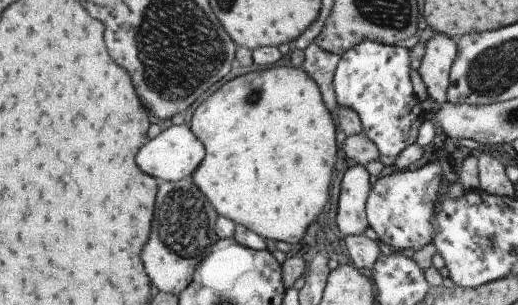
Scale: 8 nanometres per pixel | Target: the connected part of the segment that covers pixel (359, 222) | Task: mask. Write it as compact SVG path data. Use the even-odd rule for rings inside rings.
M355 164L345 170L340 182L335 222L345 235L362 234L368 226L365 201L371 188L364 166Z

